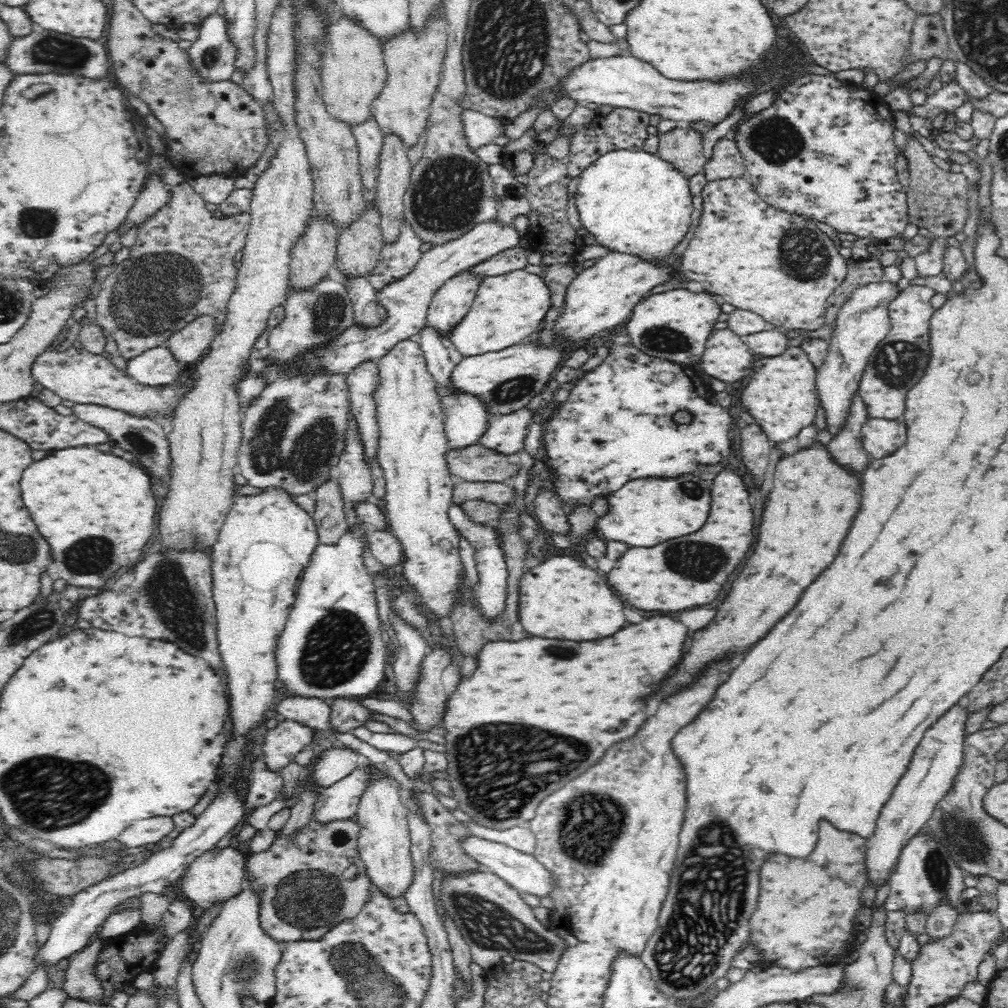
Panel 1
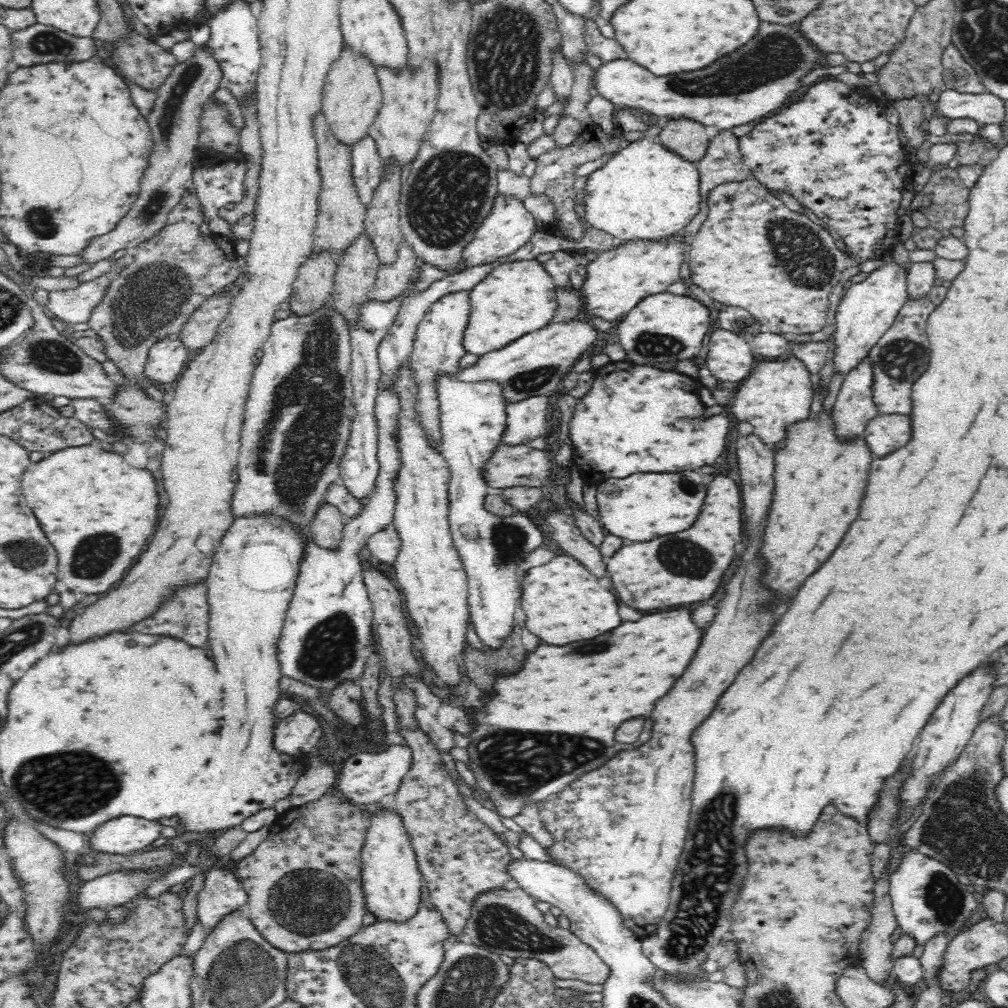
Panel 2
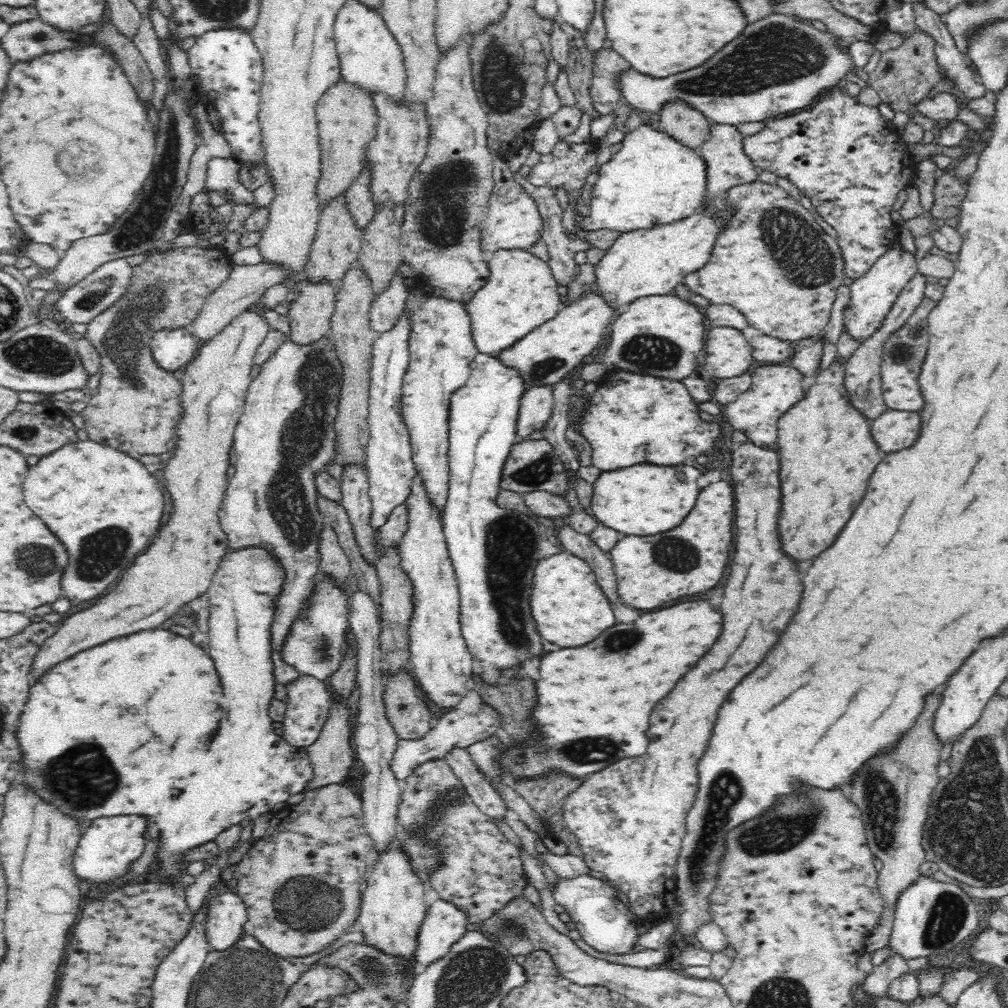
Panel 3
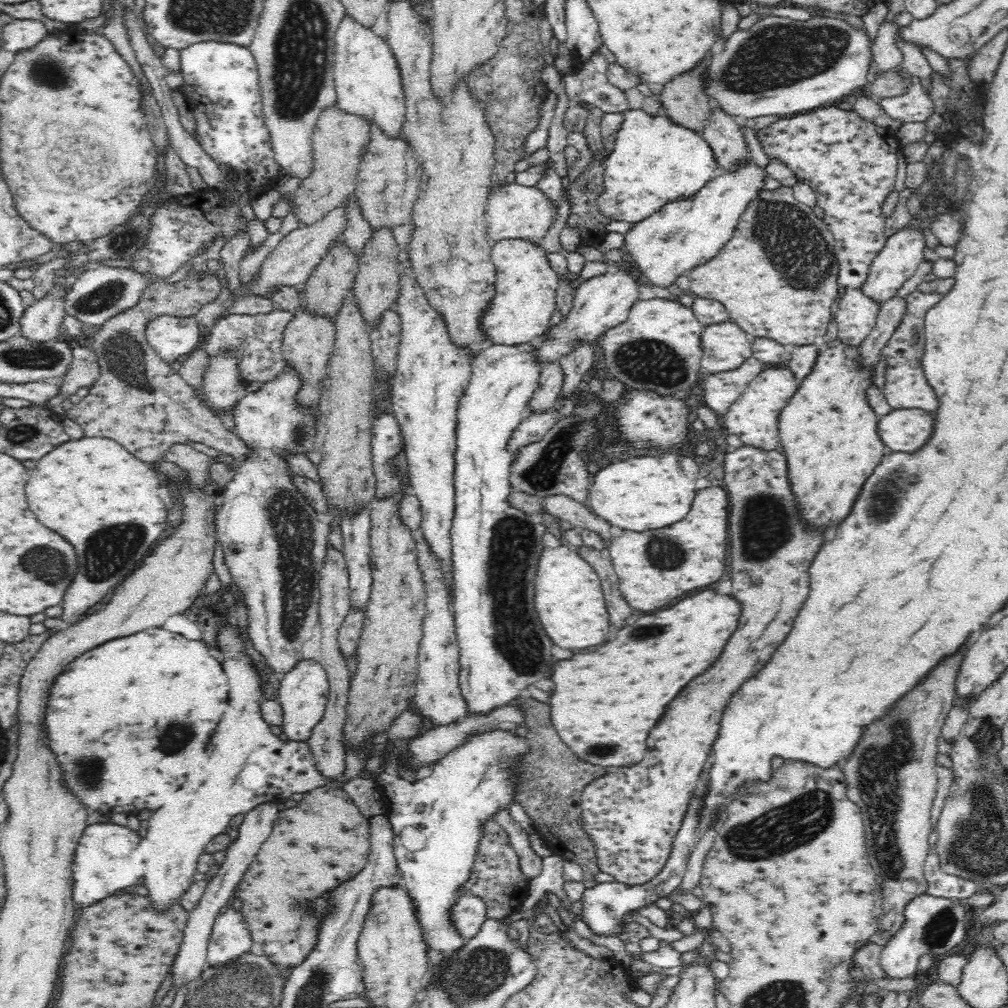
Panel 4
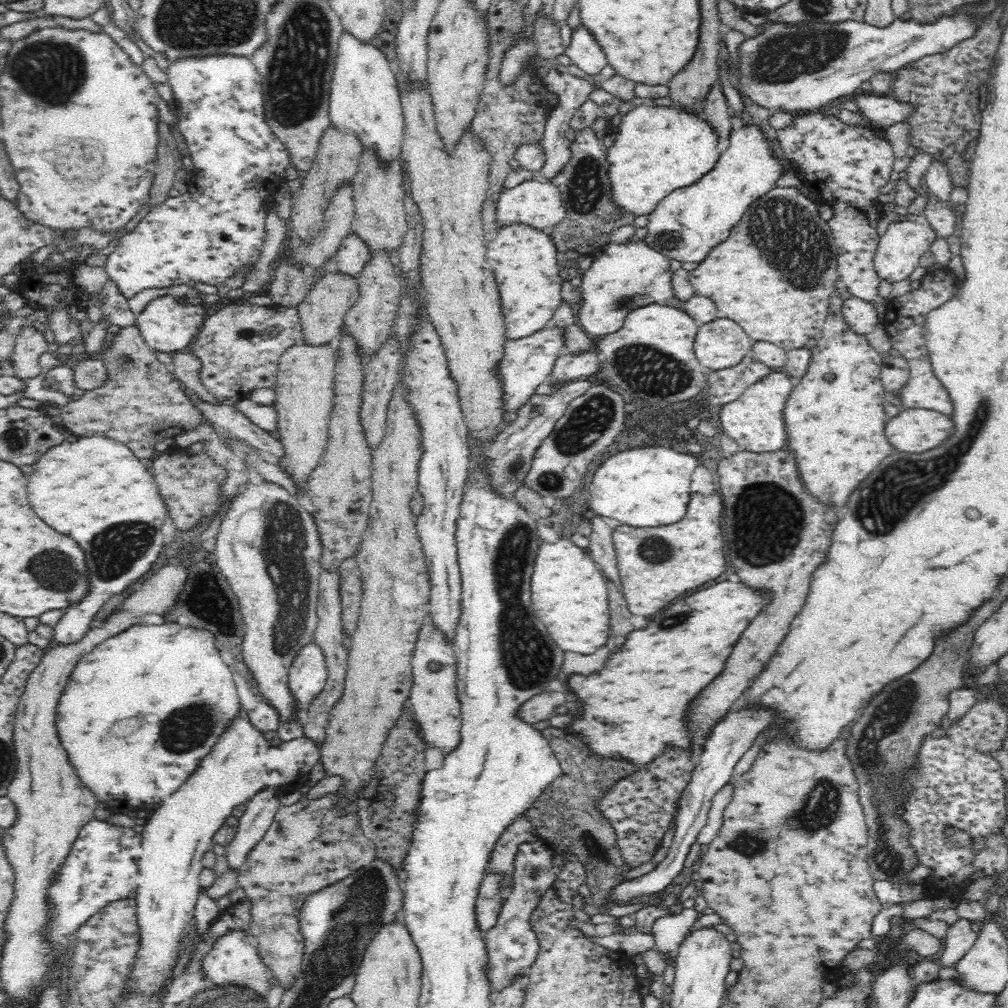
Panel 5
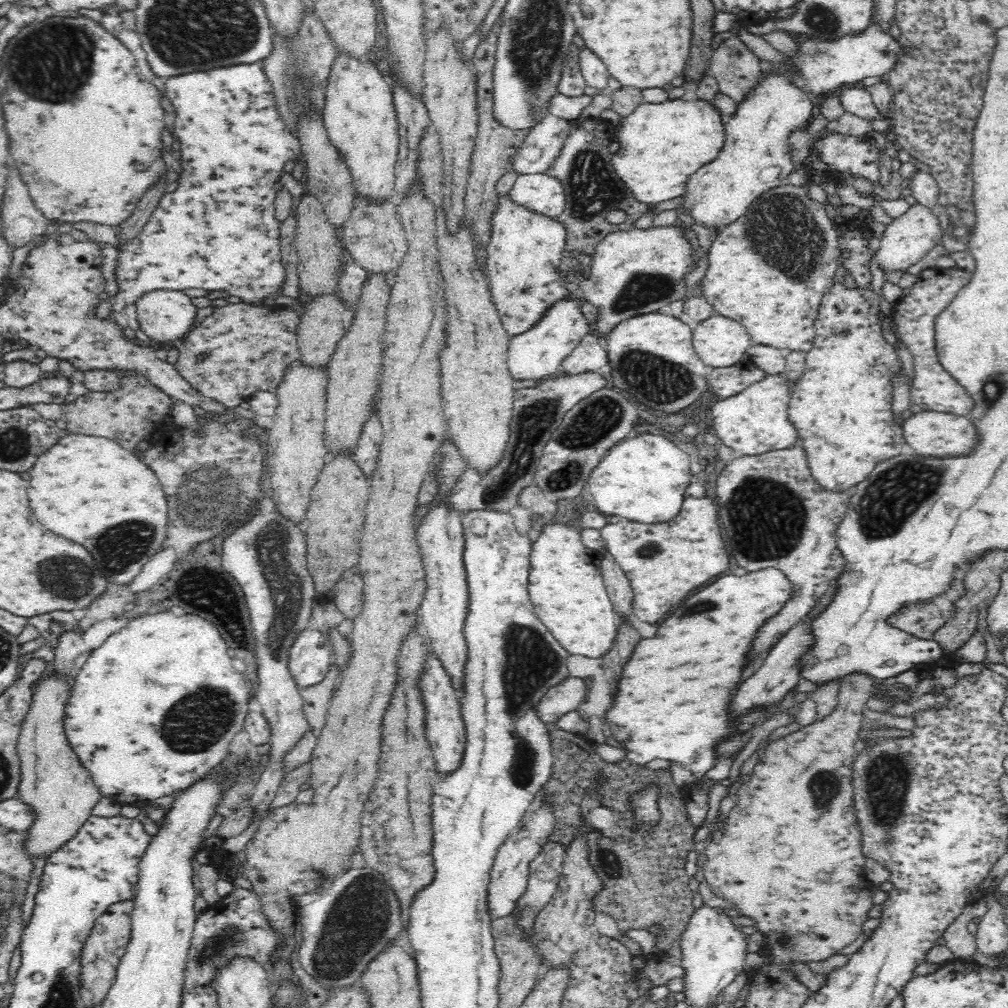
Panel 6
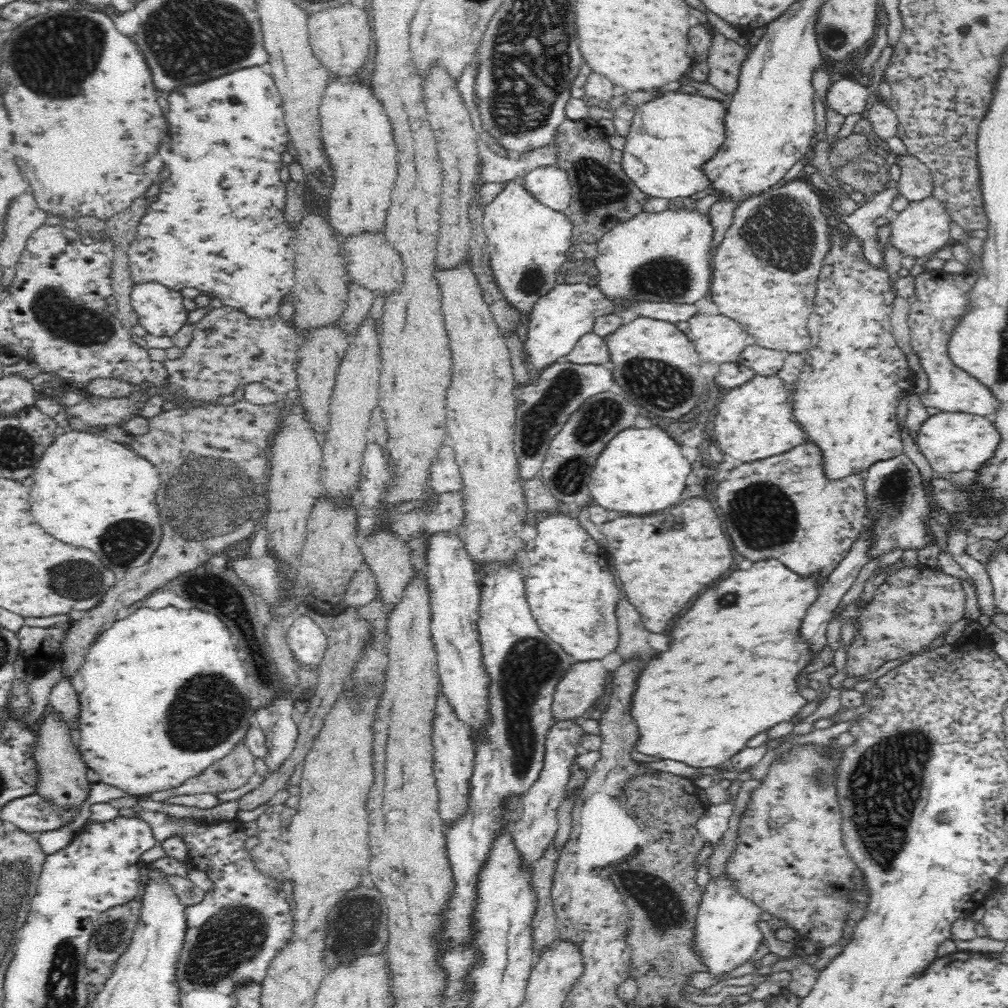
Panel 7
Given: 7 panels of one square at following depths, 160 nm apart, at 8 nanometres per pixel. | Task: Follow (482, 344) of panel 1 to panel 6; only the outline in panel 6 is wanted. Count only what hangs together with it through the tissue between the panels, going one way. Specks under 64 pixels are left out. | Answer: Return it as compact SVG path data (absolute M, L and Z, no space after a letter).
M500 196L490 217L491 233L485 246L486 258L482 262L487 272L491 300L494 300L504 330L511 336L522 334L539 321L541 314L559 297L569 294L566 286L568 272L562 252L566 249L565 224L553 216L546 216L518 203L508 196Z

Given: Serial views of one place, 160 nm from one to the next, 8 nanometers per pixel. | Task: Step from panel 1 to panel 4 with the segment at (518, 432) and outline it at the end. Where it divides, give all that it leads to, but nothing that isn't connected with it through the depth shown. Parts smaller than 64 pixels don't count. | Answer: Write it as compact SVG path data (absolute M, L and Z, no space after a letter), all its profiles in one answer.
M559 360L544 364L538 383L538 390L530 400L533 412L544 412L554 409L554 402L561 397L562 386L565 383L565 373Z

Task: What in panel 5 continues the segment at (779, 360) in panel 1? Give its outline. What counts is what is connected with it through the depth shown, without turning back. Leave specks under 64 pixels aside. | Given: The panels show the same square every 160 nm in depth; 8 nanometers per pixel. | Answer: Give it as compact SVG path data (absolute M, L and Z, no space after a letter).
M773 372L760 382L750 385L736 400L720 407L718 420L722 432L739 444L739 450L742 451L762 453L784 448L788 444L784 410L794 383L788 375Z

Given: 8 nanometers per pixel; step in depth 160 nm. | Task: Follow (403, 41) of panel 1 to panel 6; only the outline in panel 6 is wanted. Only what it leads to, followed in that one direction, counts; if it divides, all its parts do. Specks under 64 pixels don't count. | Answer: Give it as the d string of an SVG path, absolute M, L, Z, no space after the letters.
M395 198L382 204L356 202L348 220L339 230L345 254L370 275L385 275L400 268L401 261L408 254L408 243L396 216Z

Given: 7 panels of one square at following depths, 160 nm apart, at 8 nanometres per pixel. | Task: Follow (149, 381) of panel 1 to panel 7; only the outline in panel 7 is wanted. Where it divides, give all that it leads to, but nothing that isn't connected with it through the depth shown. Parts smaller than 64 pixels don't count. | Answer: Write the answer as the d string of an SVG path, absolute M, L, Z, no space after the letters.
M156 281L133 283L130 292L138 323L154 336L172 337L186 324L189 311L182 301L181 291Z

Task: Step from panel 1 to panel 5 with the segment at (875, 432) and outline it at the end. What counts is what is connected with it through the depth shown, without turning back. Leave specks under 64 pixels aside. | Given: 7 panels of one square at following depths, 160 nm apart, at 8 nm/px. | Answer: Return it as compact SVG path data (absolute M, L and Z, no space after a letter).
M906 409L889 420L885 431L898 450L920 454L948 442L956 434L956 426L954 420L942 412Z

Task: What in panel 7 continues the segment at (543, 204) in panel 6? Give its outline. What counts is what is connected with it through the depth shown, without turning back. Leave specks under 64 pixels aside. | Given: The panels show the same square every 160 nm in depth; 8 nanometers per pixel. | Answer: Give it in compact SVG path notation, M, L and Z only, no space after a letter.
M556 164L533 168L523 177L523 182L536 199L550 208L564 211L572 202L573 188L568 173Z

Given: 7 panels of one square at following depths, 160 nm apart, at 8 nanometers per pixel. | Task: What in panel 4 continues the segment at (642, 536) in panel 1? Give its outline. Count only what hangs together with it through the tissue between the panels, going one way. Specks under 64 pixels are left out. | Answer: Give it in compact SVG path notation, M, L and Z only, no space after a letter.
M680 454L634 456L594 474L594 484L589 486L587 505L600 518L623 530L642 532L670 526L682 520L696 494L698 466L692 458Z

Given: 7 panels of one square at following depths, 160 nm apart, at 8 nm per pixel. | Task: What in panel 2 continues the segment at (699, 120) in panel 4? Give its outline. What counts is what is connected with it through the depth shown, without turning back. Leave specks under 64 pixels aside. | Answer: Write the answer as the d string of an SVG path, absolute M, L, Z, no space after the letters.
M691 118L662 121L658 140L670 151L693 163L706 154L710 144L706 125Z

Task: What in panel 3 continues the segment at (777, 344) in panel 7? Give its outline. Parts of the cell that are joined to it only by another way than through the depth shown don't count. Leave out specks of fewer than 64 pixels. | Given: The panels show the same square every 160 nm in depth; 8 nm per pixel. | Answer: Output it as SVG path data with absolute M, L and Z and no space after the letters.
M758 180L730 188L722 197L726 203L736 207L734 220L718 238L718 248L714 248L706 268L685 276L682 283L692 293L700 294L714 304L734 306L746 318L748 326L762 330L766 336L792 344L815 335L822 336L836 302L836 292L846 277L836 239L818 225L811 209L804 208L778 185L772 186Z

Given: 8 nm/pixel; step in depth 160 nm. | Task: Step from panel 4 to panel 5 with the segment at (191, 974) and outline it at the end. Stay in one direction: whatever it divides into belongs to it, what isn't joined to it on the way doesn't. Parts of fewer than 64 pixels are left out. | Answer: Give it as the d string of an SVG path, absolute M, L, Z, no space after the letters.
M272 787L261 788L247 800L239 819L238 833L234 841L225 846L229 868L238 871L238 868L244 866L248 852L262 840L280 805L279 794Z

